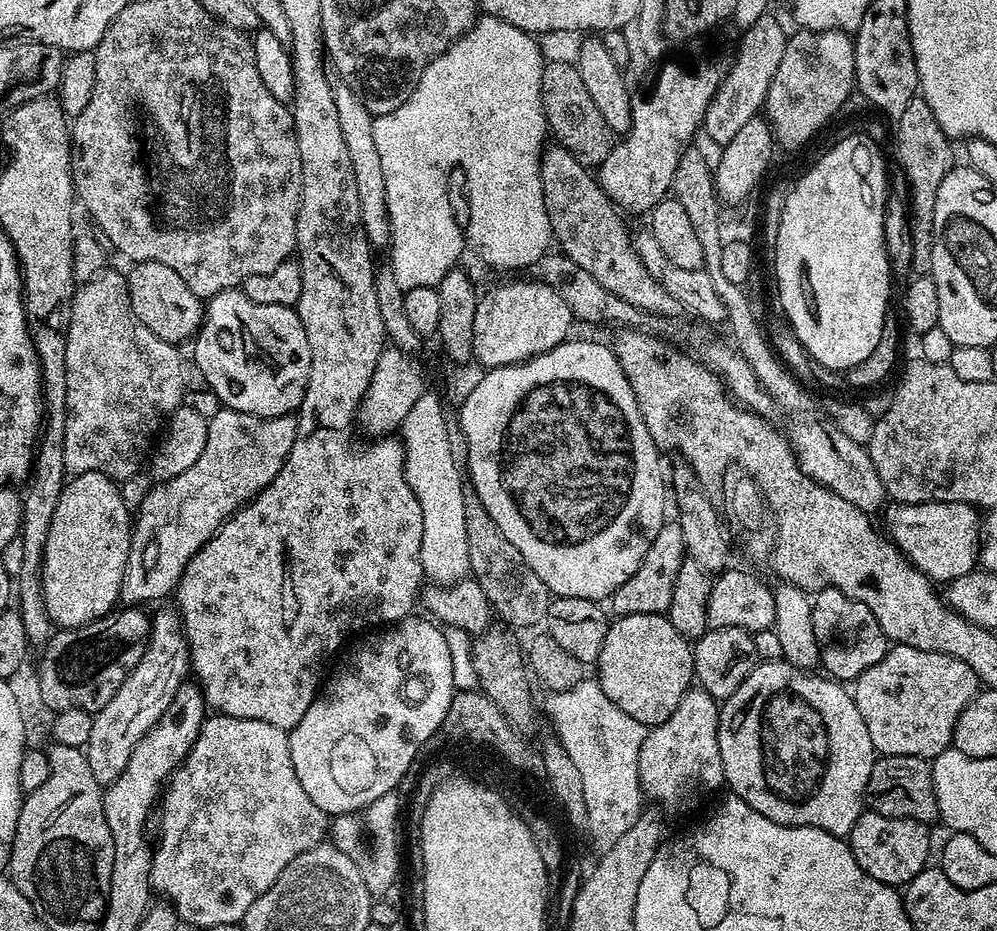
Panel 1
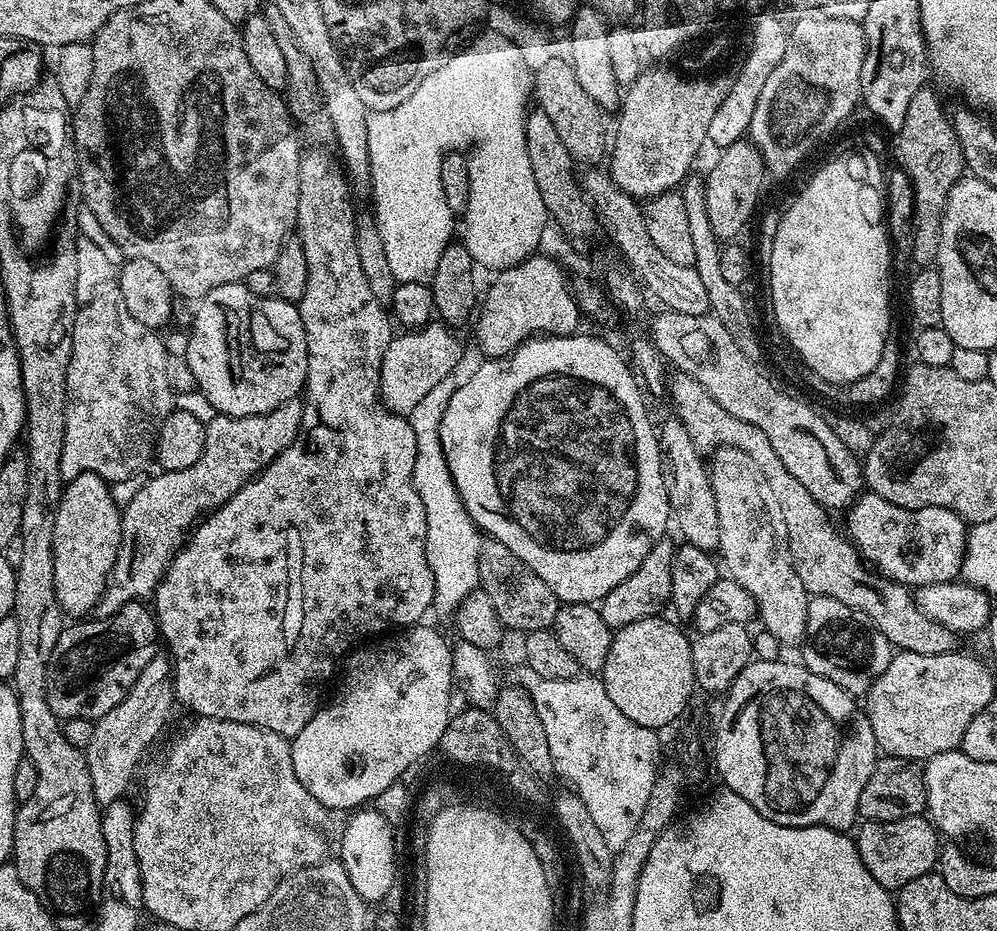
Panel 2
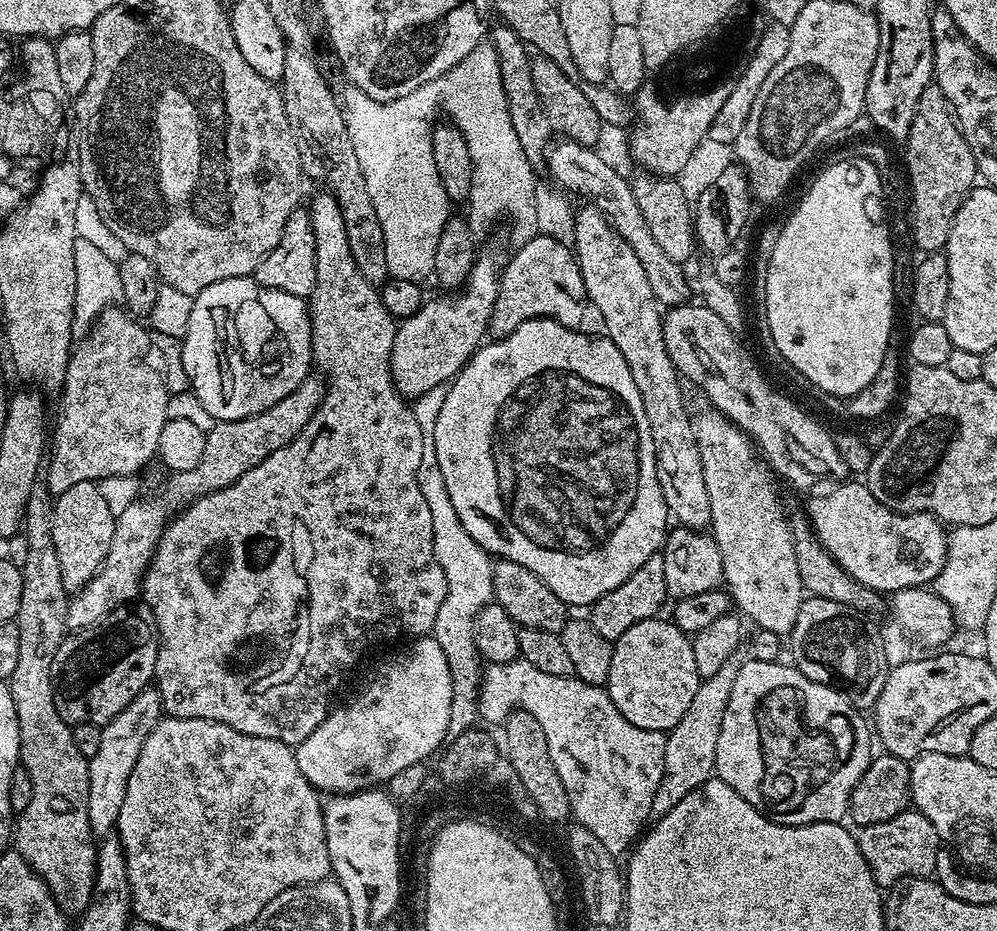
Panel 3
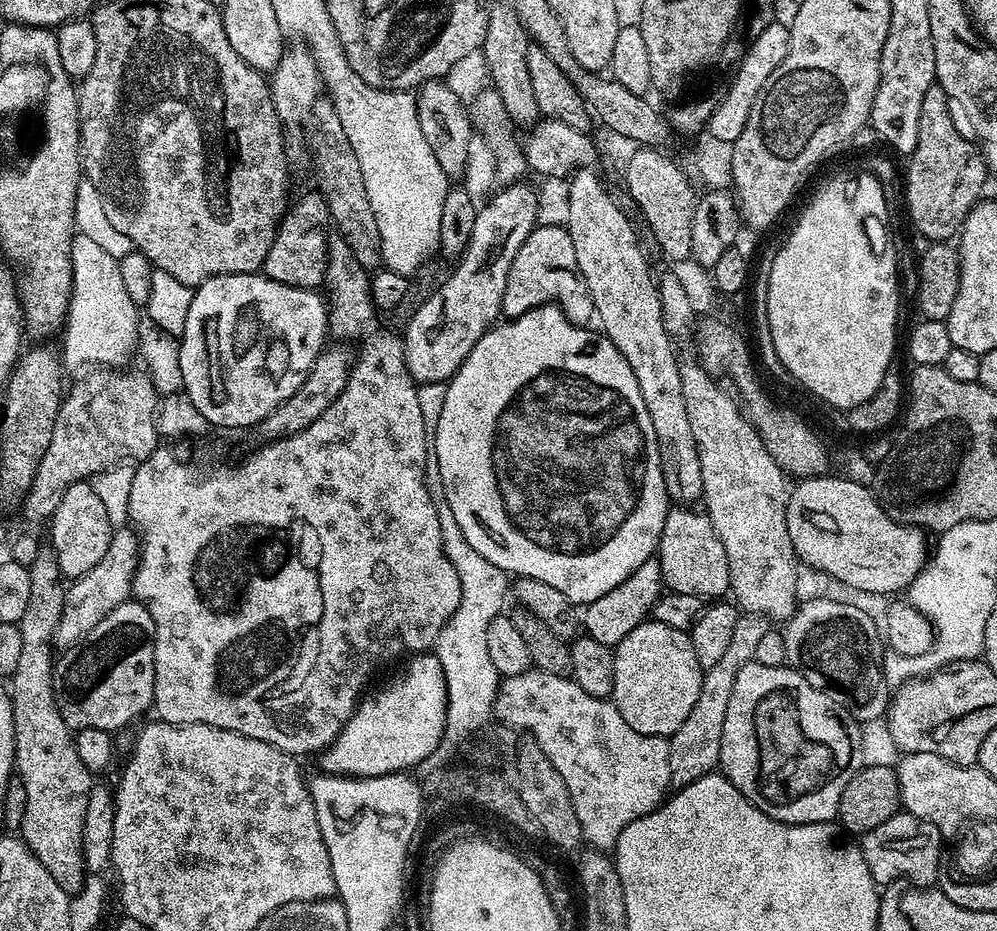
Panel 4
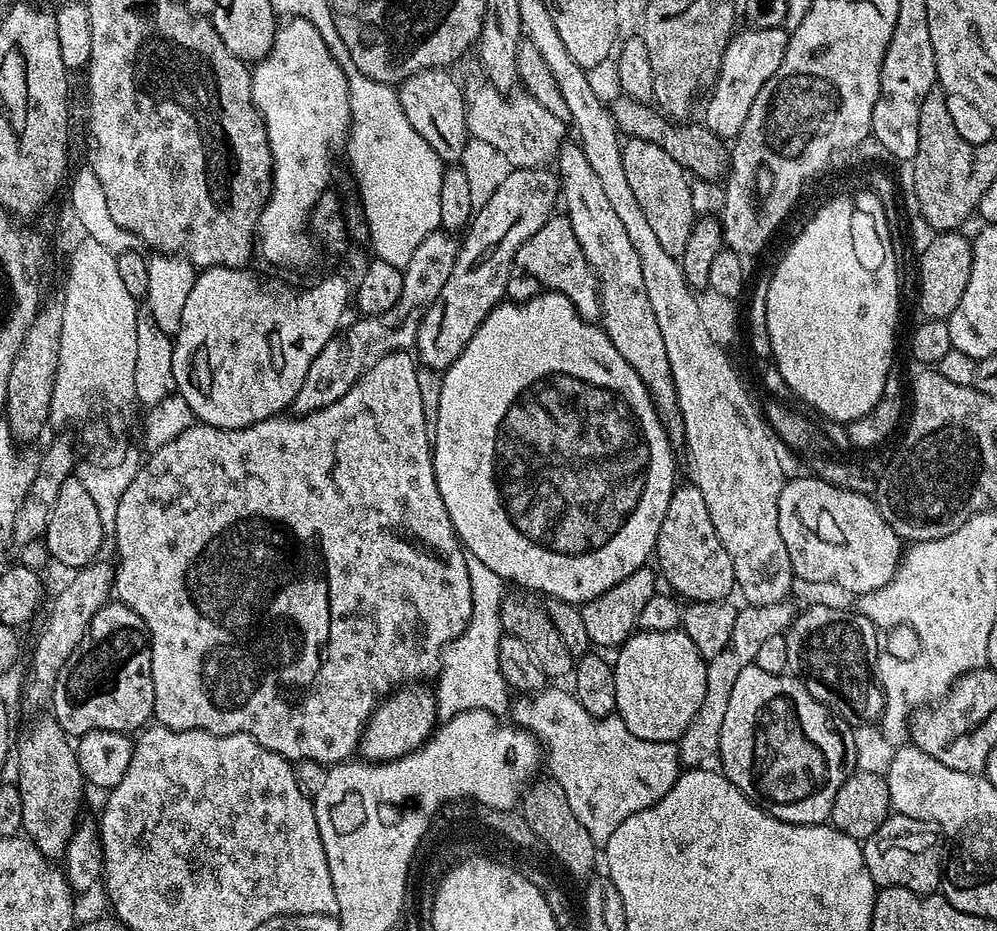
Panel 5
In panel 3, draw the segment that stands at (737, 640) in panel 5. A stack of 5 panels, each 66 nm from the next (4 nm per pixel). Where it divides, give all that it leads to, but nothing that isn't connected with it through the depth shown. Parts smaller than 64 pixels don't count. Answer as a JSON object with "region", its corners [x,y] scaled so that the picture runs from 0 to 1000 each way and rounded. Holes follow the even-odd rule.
{"region":[[[735,707],[728,711],[728,715],[724,715],[724,720],[720,720],[720,724],[705,727],[700,737],[700,745],[696,745],[688,767],[684,767],[684,776],[680,776],[680,780],[668,788],[668,818],[660,853],[656,853],[655,878],[672,874],[672,870],[676,870],[676,866],[680,866],[688,853],[715,837],[720,810],[720,787],[724,785],[728,754],[732,754],[732,741],[736,741],[736,728],[740,728],[742,715],[743,710]]]}

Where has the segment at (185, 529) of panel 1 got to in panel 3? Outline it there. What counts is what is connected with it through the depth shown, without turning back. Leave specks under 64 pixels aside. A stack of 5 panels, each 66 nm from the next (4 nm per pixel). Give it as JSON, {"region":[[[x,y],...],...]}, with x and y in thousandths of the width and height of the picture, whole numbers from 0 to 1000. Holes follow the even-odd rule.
{"region":[[[311,402],[301,411],[299,419],[291,419],[291,423],[287,423],[283,432],[275,432],[271,440],[263,440],[263,445],[255,445],[251,449],[217,453],[208,464],[207,483],[203,483],[203,492],[199,501],[195,501],[195,505],[172,508],[164,525],[157,533],[144,533],[135,537],[116,555],[114,578],[102,608],[94,617],[94,621],[90,621],[88,628],[68,646],[69,676],[79,677],[105,669],[115,653],[122,652],[135,640],[137,643],[142,636],[144,618],[148,615],[169,560],[199,535],[239,518],[239,513],[243,513],[247,505],[255,505],[255,501],[271,492],[275,483],[283,483],[283,479],[295,475],[295,470],[299,470],[303,462],[307,462],[307,453],[315,449],[325,426],[326,416],[326,409],[320,403]]]}

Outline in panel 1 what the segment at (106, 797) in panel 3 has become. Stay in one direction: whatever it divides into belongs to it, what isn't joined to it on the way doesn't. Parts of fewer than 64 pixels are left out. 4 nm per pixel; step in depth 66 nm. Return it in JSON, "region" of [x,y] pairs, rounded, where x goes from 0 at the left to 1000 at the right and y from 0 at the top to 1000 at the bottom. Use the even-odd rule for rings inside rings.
{"region":[[[172,652],[164,653],[157,662],[151,663],[152,680],[142,709],[118,737],[118,745],[95,765],[90,780],[90,793],[86,800],[86,811],[90,828],[102,844],[112,842],[130,818],[132,807],[138,797],[166,767],[166,758],[175,754],[175,745],[187,734],[191,726],[189,708],[189,686],[185,684],[185,672],[181,663]]]}

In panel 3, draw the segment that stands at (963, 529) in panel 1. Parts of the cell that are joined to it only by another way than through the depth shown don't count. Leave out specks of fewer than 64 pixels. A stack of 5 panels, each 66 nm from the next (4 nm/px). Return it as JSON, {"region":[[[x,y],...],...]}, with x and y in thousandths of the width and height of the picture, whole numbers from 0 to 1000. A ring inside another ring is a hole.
{"region":[[[848,518],[838,521],[829,526],[823,527],[821,531],[815,532],[814,537],[810,541],[810,550],[808,549],[808,557],[814,564],[814,570],[818,573],[818,577],[822,580],[822,584],[831,593],[836,599],[845,608],[845,612],[849,612],[849,617],[853,617],[853,621],[857,621],[865,629],[876,632],[877,635],[884,638],[896,638],[910,632],[925,632],[934,628],[941,621],[941,617],[951,603],[951,577],[948,564],[939,559],[933,552],[905,552],[893,548],[889,544],[885,544],[885,539],[881,539],[881,535],[877,535],[877,531],[873,531],[870,519],[855,520],[856,518]]]}

